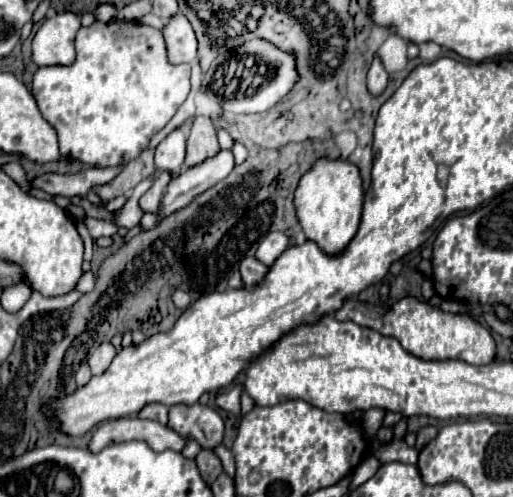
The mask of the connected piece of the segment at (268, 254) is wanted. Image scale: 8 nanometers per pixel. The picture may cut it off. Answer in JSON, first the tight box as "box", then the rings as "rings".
{"box":[255,232,289,266],"rings":[[[269,232],[265,236],[265,240],[261,242],[261,246],[257,248],[255,252],[255,258],[261,262],[261,264],[267,264],[271,266],[273,260],[289,246],[289,238],[283,234],[283,232]]]}

